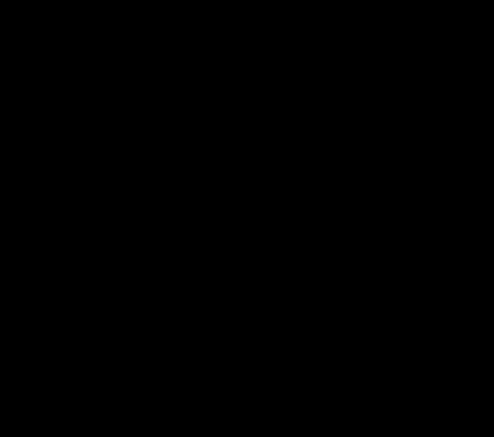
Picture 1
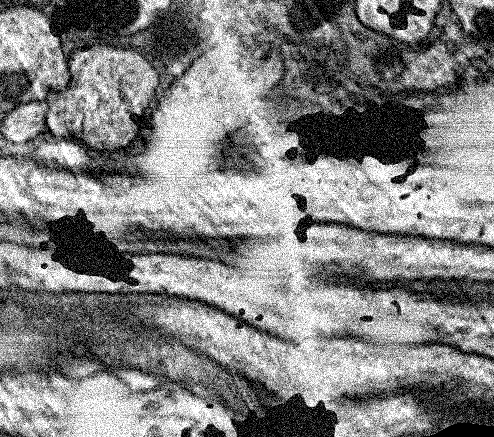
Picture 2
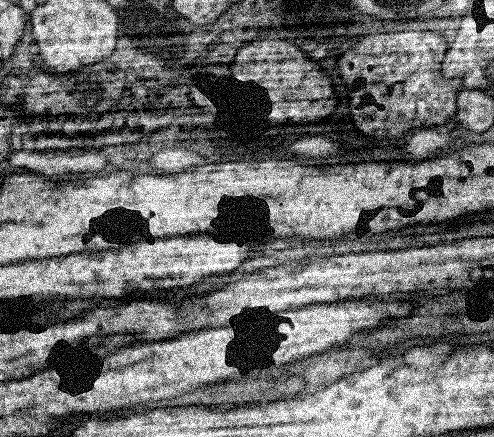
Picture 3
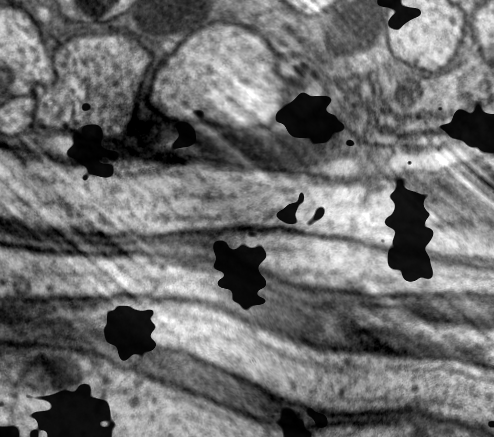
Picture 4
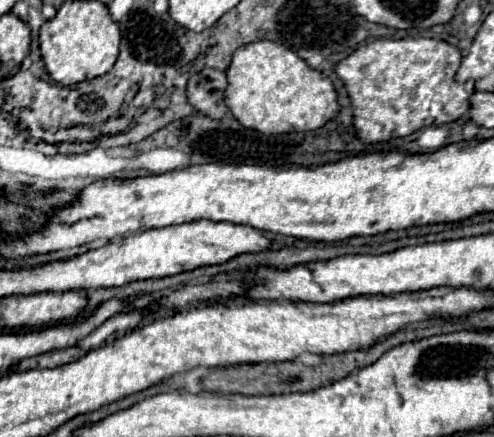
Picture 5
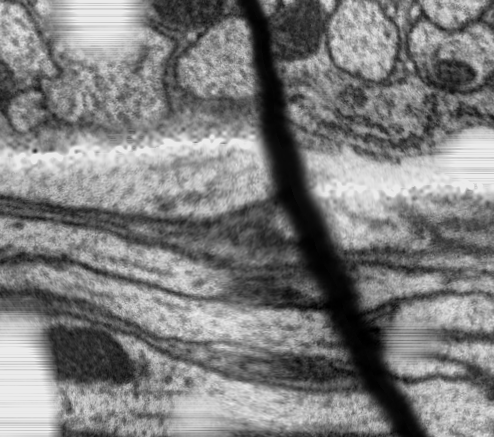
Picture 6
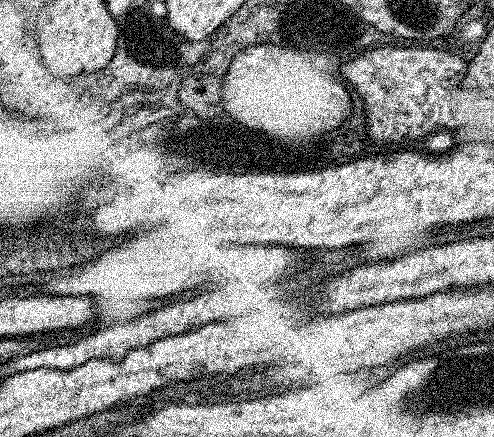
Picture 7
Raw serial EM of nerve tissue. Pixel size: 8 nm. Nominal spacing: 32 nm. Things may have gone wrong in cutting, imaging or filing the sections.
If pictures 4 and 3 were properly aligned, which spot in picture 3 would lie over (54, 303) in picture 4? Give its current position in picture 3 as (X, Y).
(443, 292)

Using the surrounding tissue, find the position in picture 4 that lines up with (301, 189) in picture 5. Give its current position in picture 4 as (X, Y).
(182, 183)

